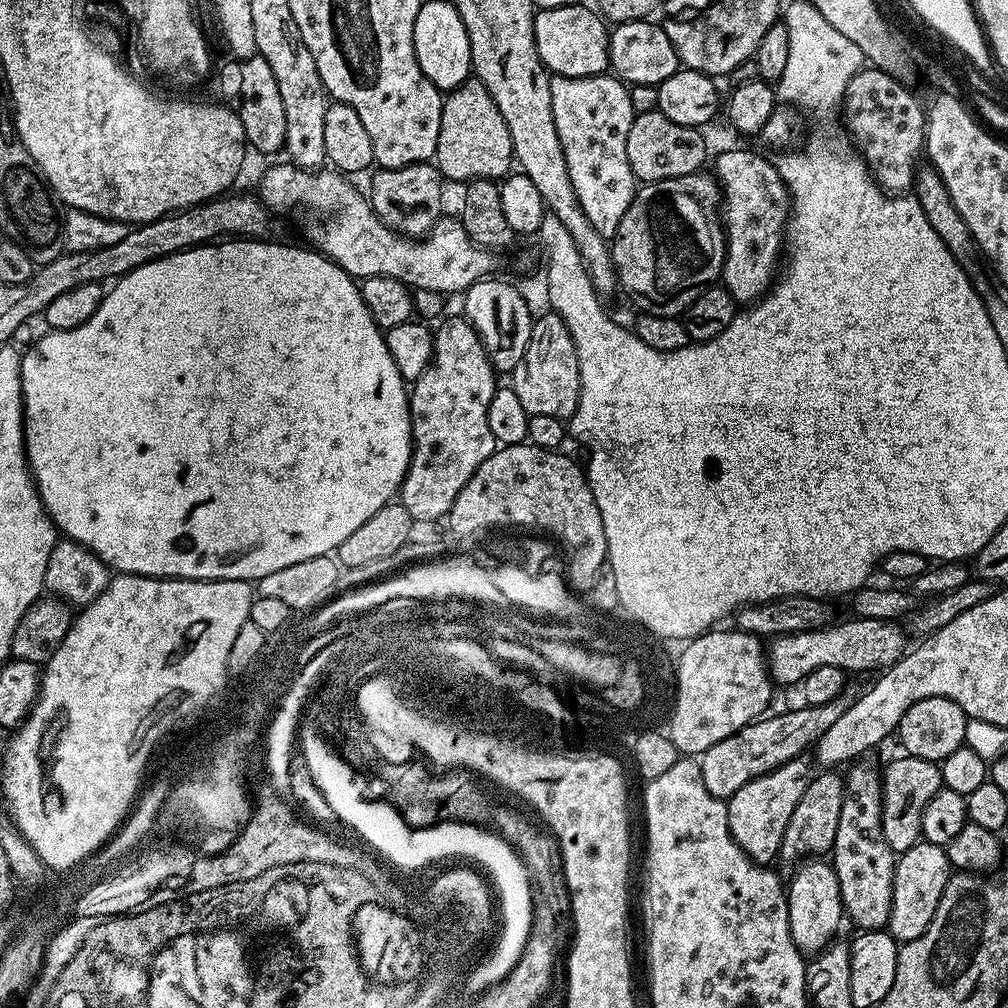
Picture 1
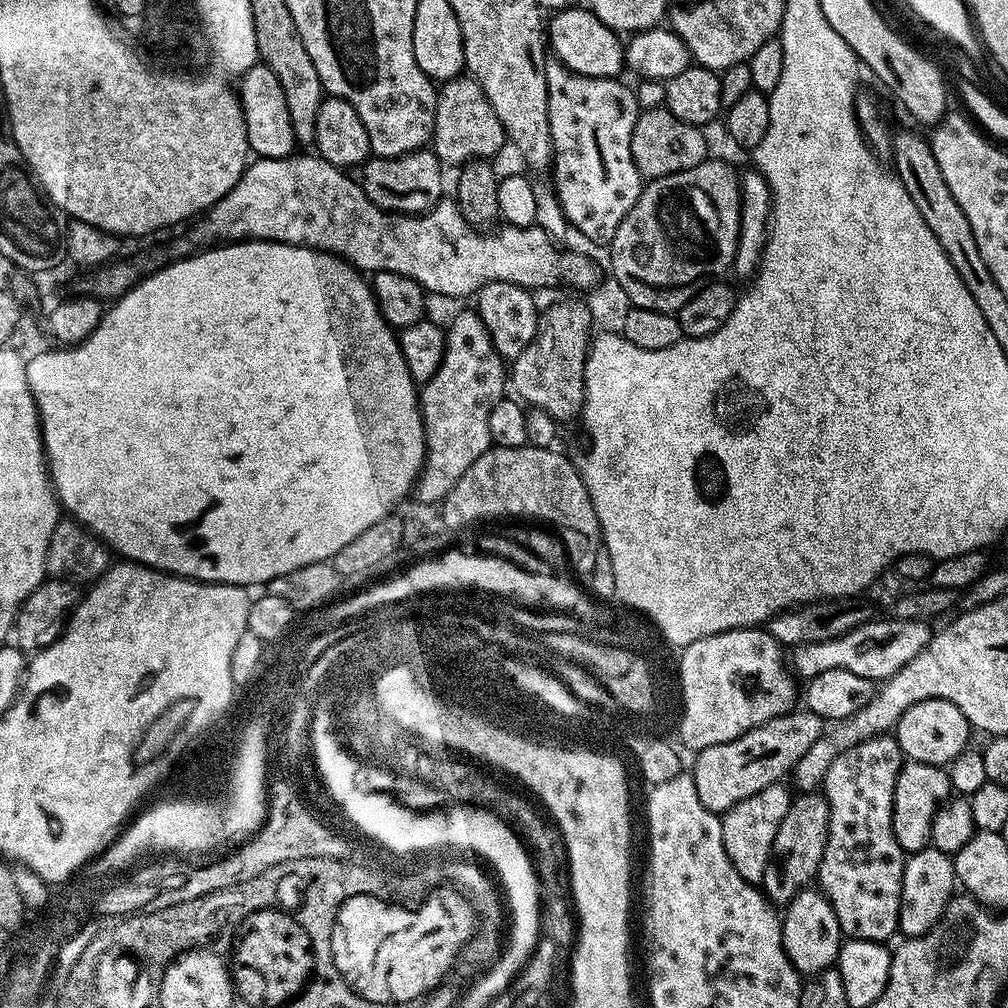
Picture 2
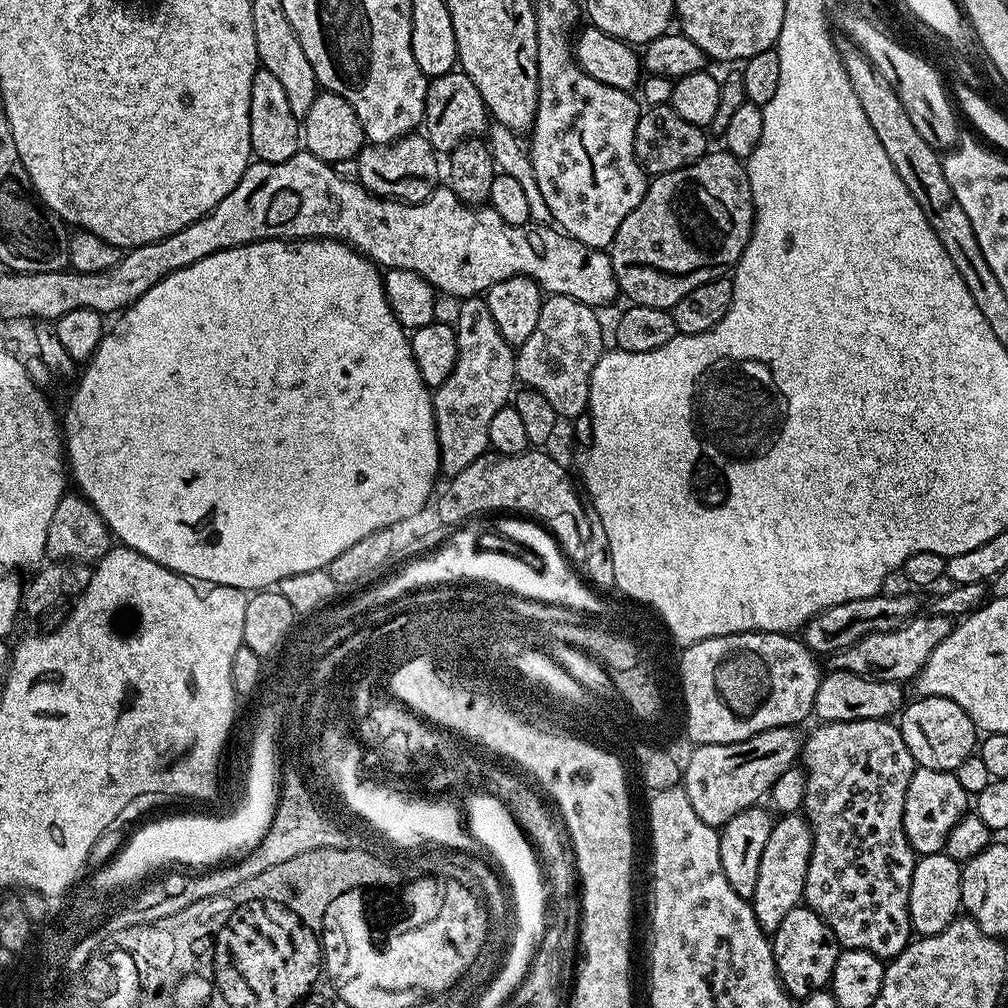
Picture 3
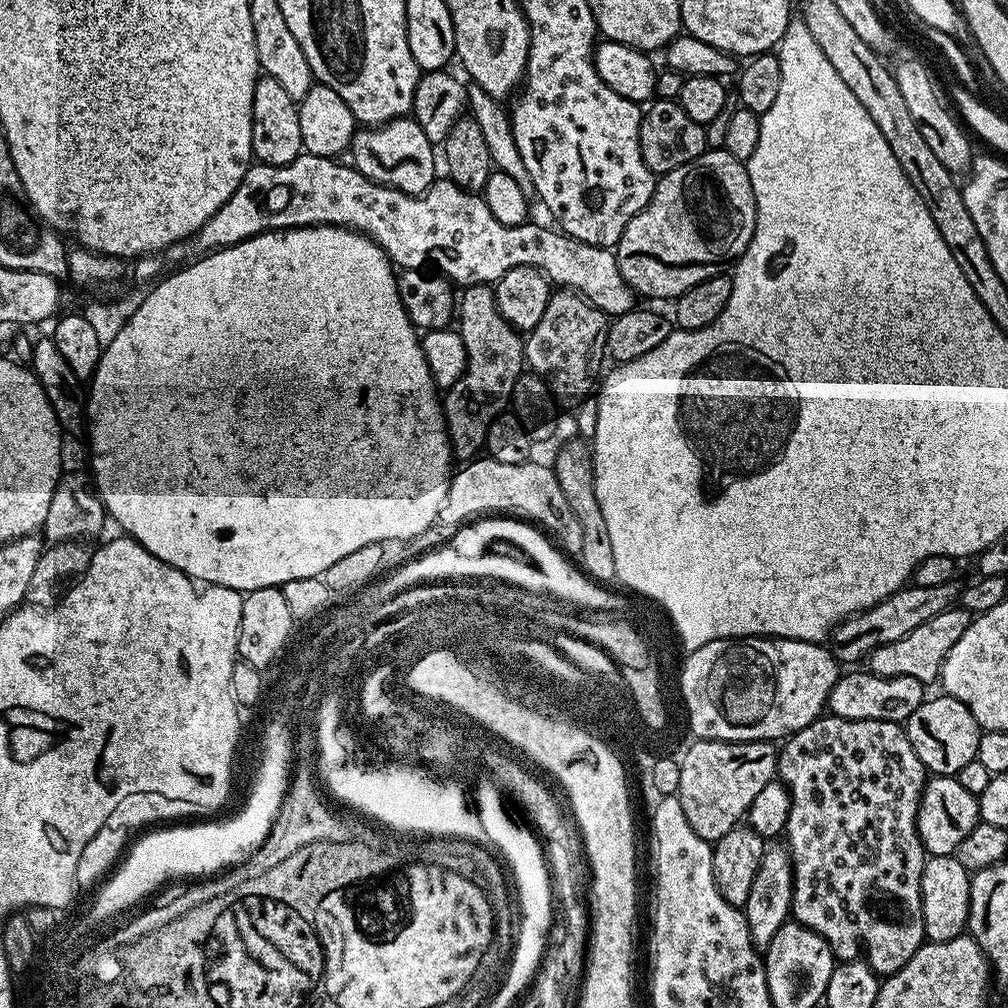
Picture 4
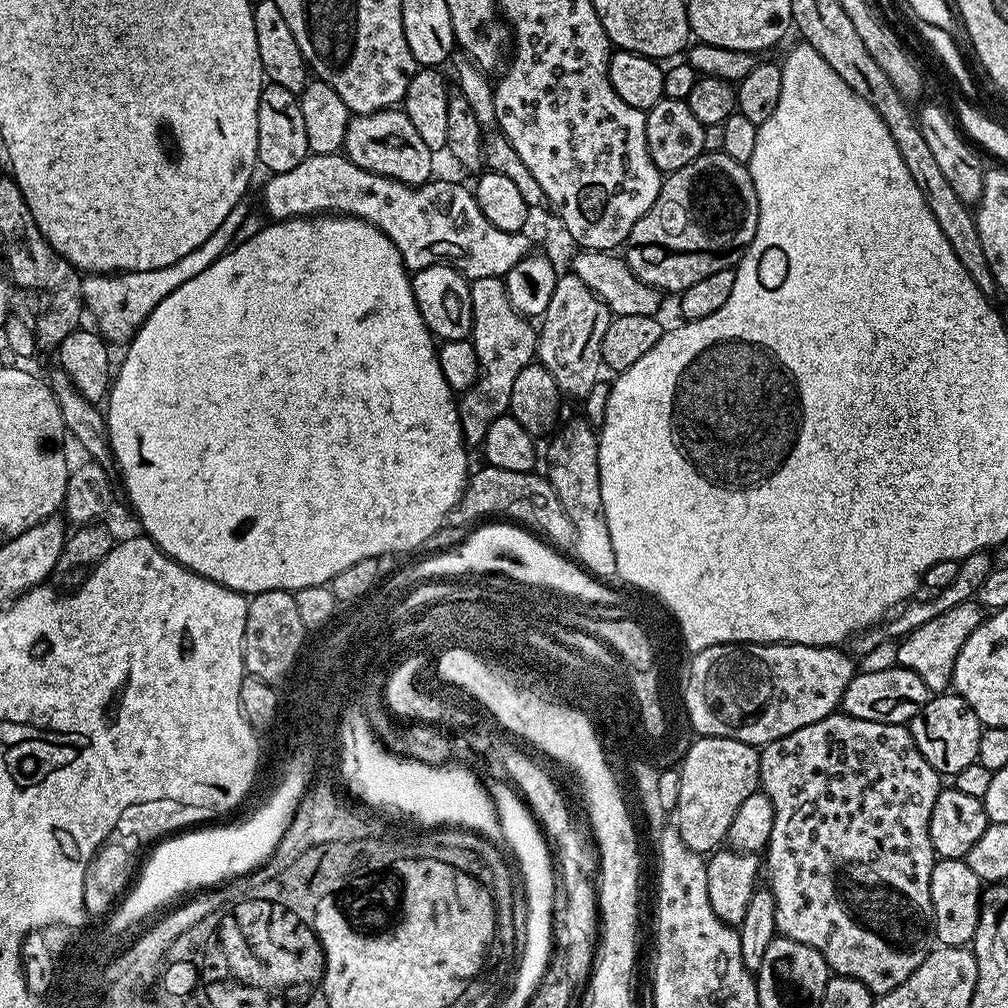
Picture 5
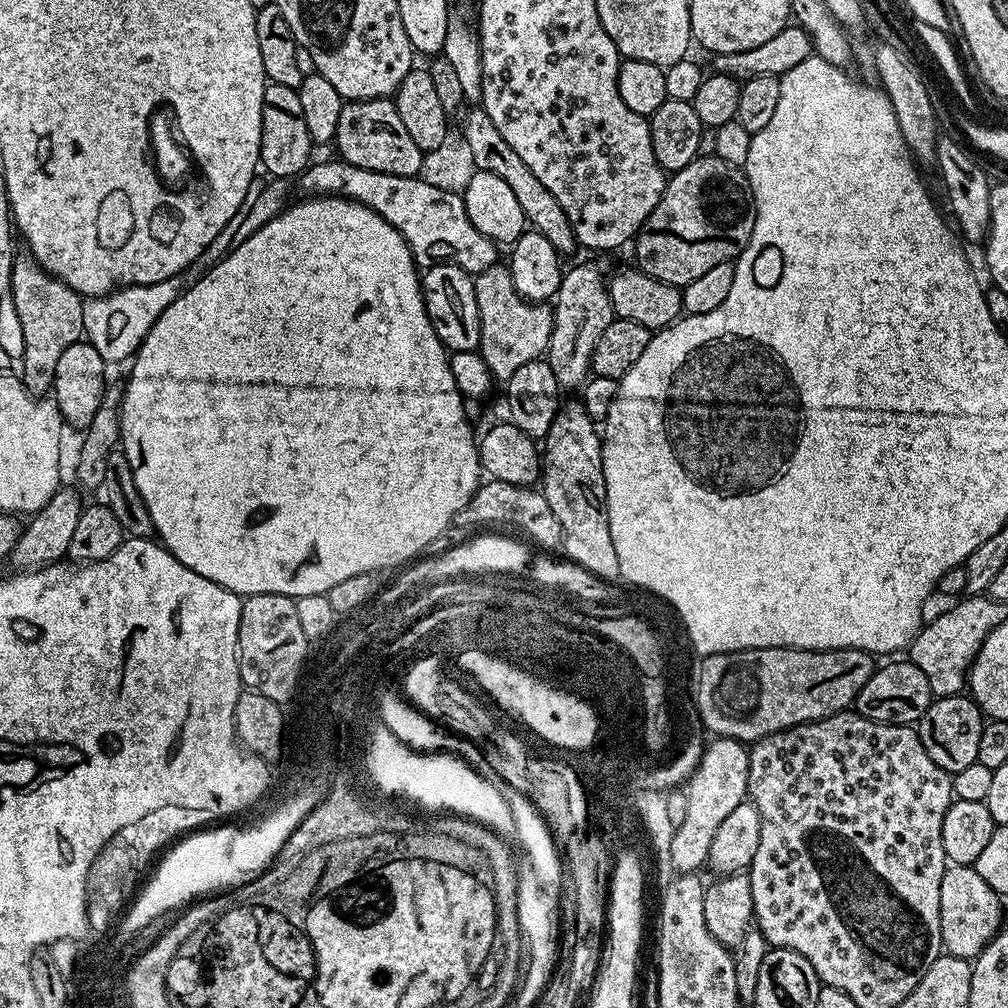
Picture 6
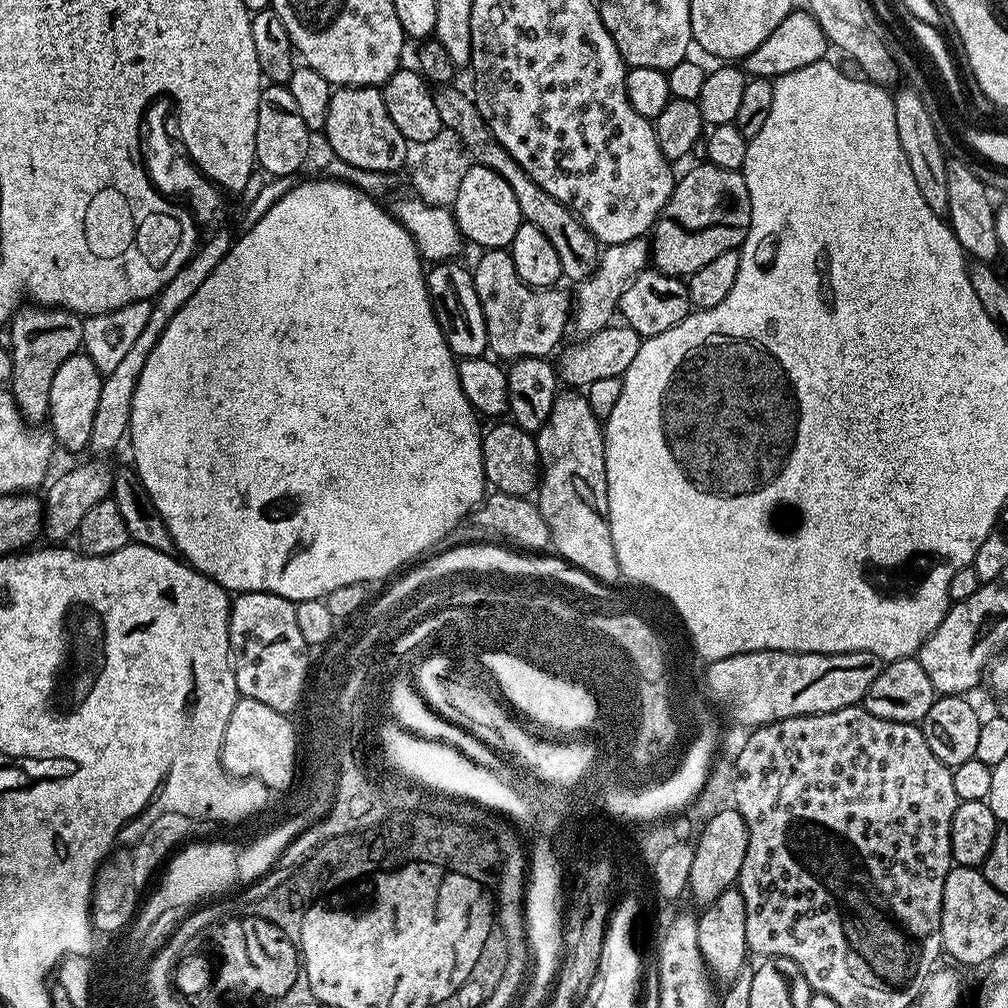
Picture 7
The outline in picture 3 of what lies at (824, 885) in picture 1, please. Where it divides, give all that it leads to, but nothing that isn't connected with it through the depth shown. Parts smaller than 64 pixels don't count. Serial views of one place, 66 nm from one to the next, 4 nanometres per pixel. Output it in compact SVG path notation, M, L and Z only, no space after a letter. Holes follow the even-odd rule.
M801 906L790 910L790 914L782 918L782 926L771 933L770 939L776 969L789 996L803 998L811 992L829 987L836 959L840 957L842 949L834 938L834 930L826 926L826 922L814 909Z

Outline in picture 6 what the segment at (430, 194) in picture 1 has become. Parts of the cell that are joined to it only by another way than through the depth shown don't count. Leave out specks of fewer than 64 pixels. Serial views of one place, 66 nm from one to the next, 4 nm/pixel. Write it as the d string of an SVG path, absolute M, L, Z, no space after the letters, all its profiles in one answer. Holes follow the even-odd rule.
M381 98L378 100L353 100L345 103L342 114L338 114L338 130L334 148L337 148L339 155L354 166L362 166L366 170L375 172L392 172L395 176L415 176L421 170L420 167L426 159L425 153L410 138L410 130L406 130L402 118L398 118L398 110L391 99Z

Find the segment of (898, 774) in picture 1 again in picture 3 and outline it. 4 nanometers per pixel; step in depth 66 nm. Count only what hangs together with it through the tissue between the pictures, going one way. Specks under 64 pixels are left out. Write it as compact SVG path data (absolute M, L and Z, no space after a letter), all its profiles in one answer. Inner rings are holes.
M917 767L906 790L906 806L902 814L906 838L917 857L943 852L950 830L954 830L954 826L965 816L969 808L970 793L962 790L955 772Z

